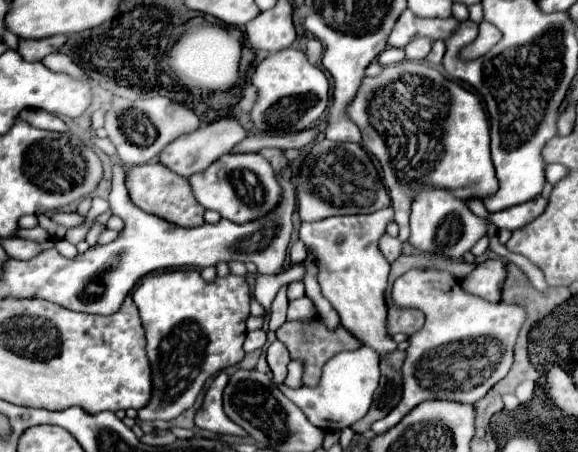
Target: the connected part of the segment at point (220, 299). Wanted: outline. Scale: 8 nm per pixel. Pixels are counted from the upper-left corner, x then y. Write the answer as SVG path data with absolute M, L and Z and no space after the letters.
M170 270L160 274L148 274L132 292L132 300L138 306L142 326L146 330L146 354L152 368L152 398L138 410L140 420L172 420L188 410L204 382L244 358L244 340L240 336L246 332L246 318L250 314L250 292L248 282L240 276L216 278L212 284L204 282L198 270Z

